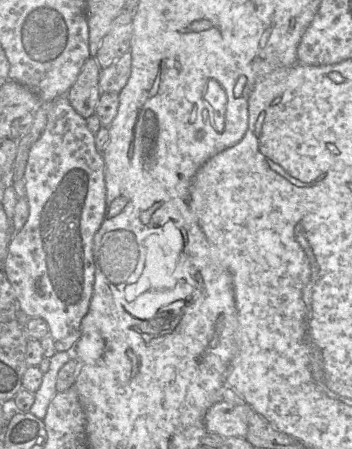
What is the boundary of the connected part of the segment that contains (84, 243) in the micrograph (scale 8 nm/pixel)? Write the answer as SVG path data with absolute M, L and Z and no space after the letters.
M67 96L51 104L46 126L31 146L25 168L29 217L8 245L3 271L11 283L22 315L43 318L58 352L73 349L81 336L81 322L89 310L95 279L94 236L106 218L105 162L98 152L86 119L71 106Z

